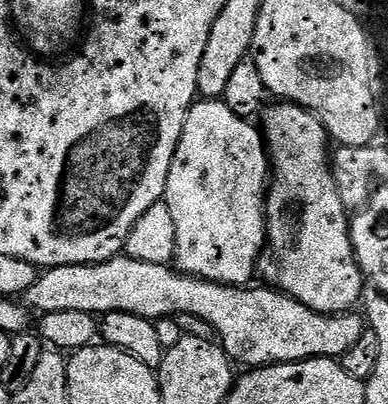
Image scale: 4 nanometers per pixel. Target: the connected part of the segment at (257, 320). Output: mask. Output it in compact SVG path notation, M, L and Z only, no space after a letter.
M116 257L105 261L104 263L86 263L85 265L61 265L60 267L46 268L40 274L37 281L33 281L33 285L29 285L29 289L22 296L22 302L26 304L32 312L42 313L48 315L49 313L61 313L61 309L81 309L81 313L89 313L96 317L102 317L113 313L133 313L137 317L145 317L149 320L156 319L170 319L179 314L192 314L195 317L207 321L209 325L216 331L217 342L223 348L228 359L232 364L242 366L247 369L254 369L256 367L272 367L278 363L296 363L297 361L305 361L306 359L339 359L349 349L353 347L357 337L361 337L361 333L365 329L365 319L362 314L355 315L356 313L344 313L341 315L322 315L313 309L309 309L301 301L294 299L292 295L284 295L278 289L272 289L270 286L262 285L263 287L255 287L256 285L244 285L242 287L226 287L223 283L210 283L204 279L198 279L192 275L184 275L182 271L176 269L174 266L162 263L161 265L153 265L149 261L137 261L136 259L129 259L126 257Z

